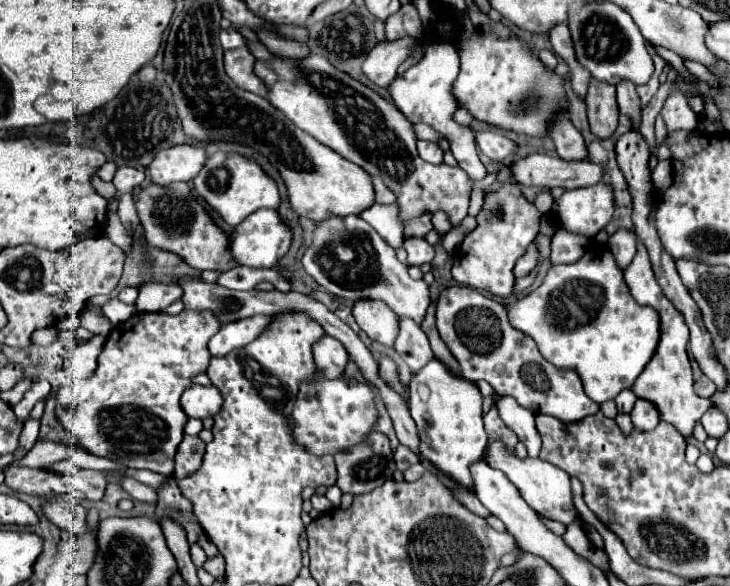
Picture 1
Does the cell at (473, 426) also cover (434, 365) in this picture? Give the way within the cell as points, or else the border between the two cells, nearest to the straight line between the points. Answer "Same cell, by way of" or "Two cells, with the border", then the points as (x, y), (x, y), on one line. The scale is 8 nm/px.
Same cell, by way of (465, 408)

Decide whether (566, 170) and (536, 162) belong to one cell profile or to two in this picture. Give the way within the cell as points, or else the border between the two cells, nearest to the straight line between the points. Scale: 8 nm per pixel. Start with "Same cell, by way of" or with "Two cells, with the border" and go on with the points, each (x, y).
Same cell, by way of (552, 166)

